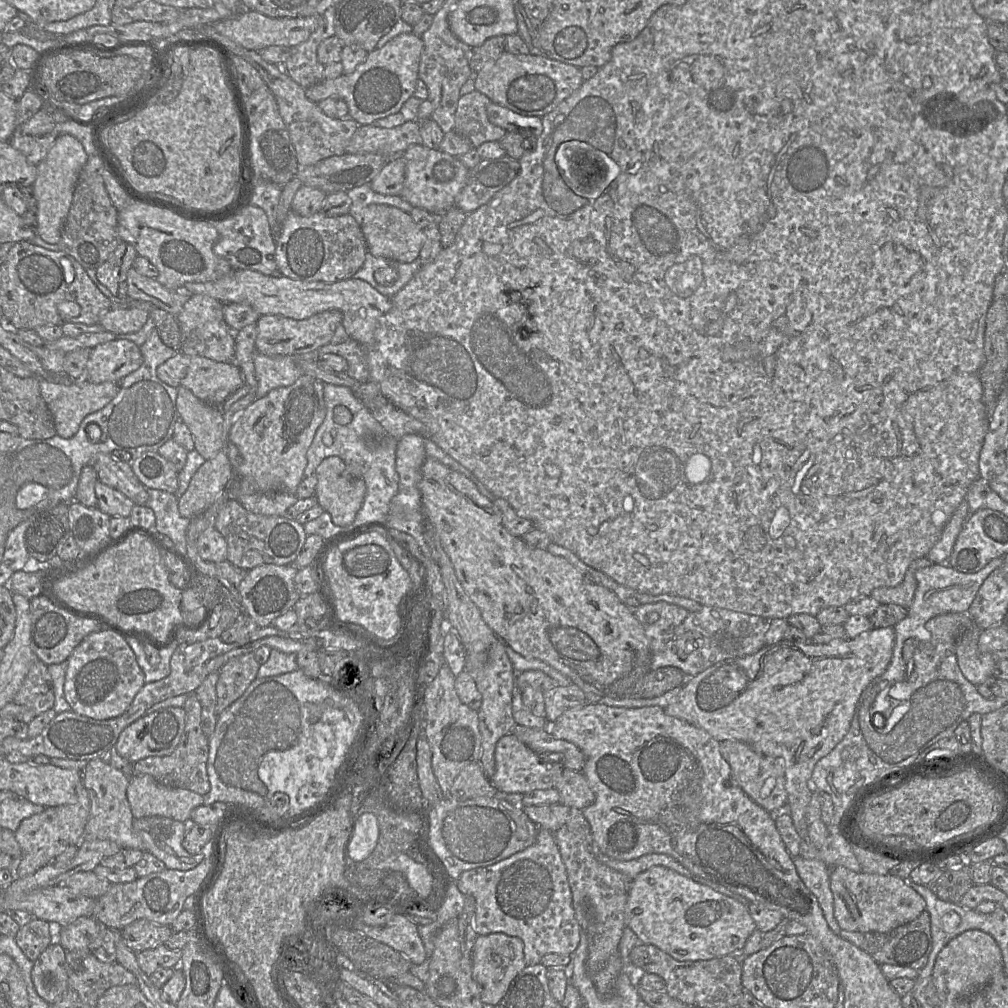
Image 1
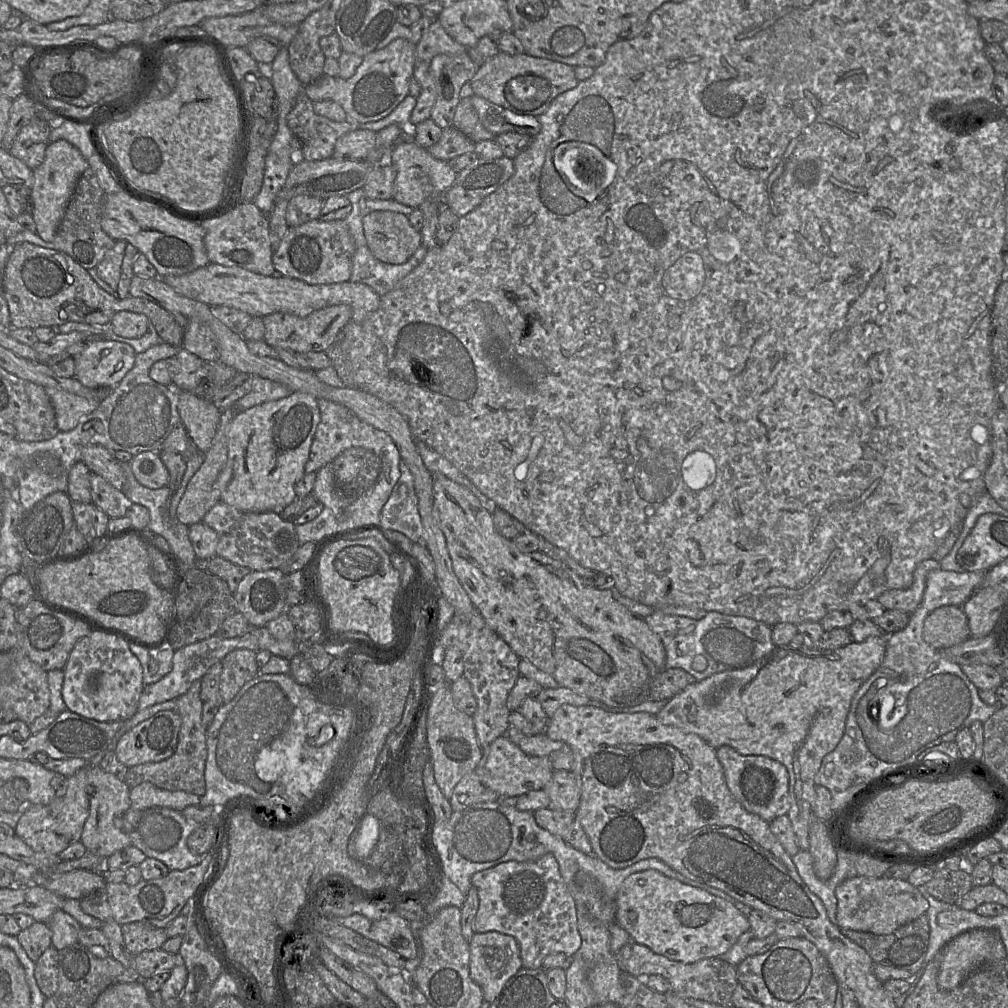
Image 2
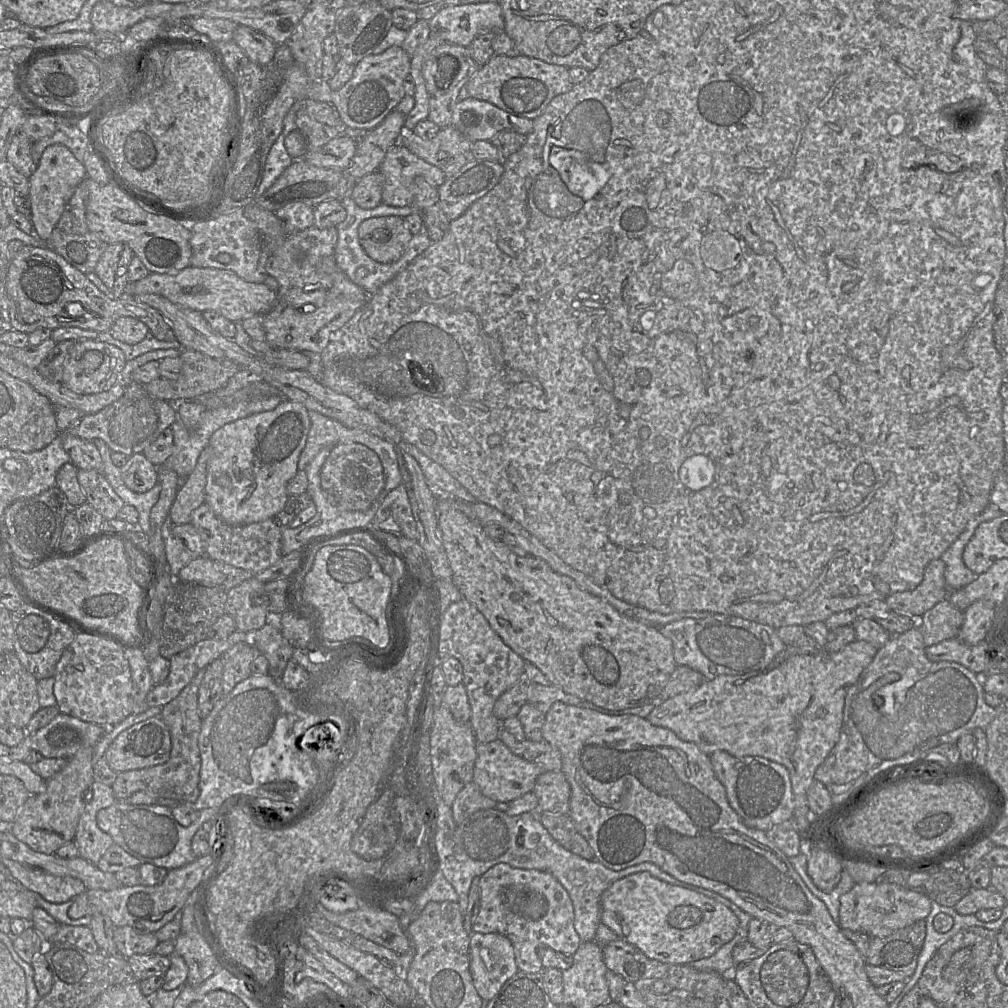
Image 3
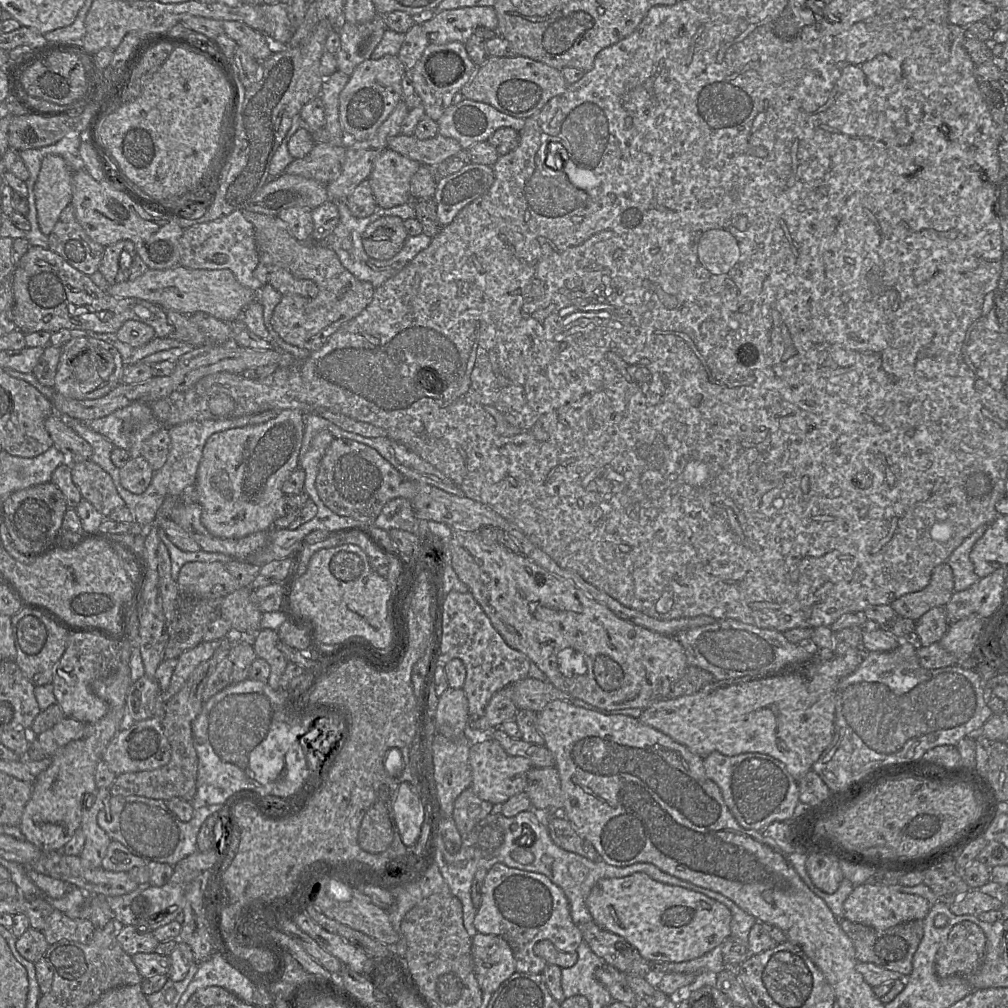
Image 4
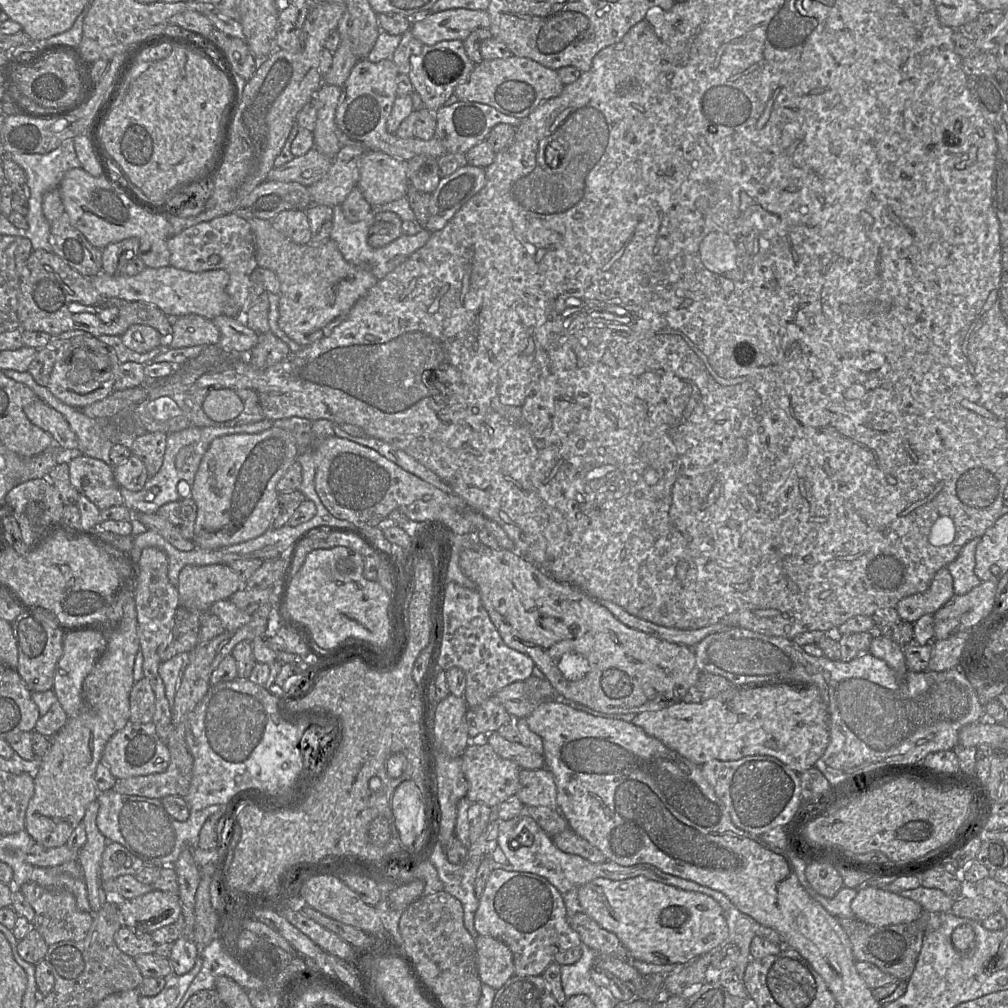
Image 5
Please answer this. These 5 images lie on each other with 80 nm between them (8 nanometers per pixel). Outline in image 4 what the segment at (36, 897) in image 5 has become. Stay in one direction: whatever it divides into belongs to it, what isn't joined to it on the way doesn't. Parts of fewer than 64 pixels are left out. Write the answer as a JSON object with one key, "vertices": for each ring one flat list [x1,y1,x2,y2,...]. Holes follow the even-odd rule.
{"vertices":[[45,898,26,899,37,908,43,919,43,935,49,945,61,940,89,943,95,931,89,919,71,919,61,911,51,906]]}

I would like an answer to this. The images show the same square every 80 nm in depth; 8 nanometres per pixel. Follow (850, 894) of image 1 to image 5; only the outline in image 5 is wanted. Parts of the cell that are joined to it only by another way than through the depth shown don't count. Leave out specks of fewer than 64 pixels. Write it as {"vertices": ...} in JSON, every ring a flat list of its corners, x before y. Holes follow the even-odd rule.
{"vertices":[[871,886,857,890,851,910,855,918,877,926,916,921,924,911,910,898]]}

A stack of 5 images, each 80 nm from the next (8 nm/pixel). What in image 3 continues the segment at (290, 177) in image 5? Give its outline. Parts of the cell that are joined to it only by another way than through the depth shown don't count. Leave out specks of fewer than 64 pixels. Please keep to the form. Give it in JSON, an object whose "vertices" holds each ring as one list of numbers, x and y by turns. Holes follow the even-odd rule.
{"vertices":[[341,134,317,152,306,153,303,159,317,167,345,170,350,165,356,149,357,140,348,134]]}

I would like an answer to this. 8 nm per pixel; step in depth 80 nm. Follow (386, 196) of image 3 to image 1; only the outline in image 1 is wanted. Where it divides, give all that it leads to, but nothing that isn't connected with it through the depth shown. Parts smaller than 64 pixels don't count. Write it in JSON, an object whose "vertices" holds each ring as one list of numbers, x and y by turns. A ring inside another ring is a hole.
{"vertices":[[421,144,408,147,402,157,405,160,405,180,400,194,403,200,434,216,440,216,455,207,455,199,465,186,469,172,458,157,426,148]]}

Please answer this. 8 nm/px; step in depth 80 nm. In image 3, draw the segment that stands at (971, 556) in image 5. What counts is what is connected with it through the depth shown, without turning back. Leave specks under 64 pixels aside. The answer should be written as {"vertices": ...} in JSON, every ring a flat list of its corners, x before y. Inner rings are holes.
{"vertices":[[990,502,982,513,967,523,964,531,942,554,941,559,946,564,945,581,948,587,948,593,949,591,956,591,967,586,977,578,978,575,972,572,962,559,964,548,982,522,1000,517,1003,514,996,504]]}

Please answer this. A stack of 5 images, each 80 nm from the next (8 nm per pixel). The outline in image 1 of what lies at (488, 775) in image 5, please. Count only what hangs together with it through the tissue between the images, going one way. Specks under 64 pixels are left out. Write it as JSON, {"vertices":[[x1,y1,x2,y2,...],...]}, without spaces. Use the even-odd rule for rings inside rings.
{"vertices":[[513,733,499,739,495,748,495,773,489,779,501,795,510,793,527,794,534,790,555,788,564,767,560,762,542,760]]}

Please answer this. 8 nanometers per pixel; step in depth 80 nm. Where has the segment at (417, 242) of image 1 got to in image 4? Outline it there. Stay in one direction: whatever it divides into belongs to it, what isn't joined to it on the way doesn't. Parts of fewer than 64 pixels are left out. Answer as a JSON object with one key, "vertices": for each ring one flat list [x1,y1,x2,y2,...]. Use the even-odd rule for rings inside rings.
{"vertices":[[383,216,370,223,362,234,366,254,376,260,393,258,408,237,404,221,398,216]]}

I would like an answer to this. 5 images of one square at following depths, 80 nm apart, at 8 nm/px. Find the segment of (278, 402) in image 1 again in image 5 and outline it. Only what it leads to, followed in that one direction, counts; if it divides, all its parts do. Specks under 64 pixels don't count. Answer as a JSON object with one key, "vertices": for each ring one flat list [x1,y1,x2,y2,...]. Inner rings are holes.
{"vertices":[[275,426,257,434,238,433,215,438,209,445,209,448,200,462,192,485,191,498,197,506,197,517,194,526,194,537,192,540,195,547,202,550,217,550,257,538,269,530,273,523,273,519,279,515,279,507,277,504,279,493,277,491,277,484,286,474,290,466,296,461,298,455,299,450,293,435,285,429]]}

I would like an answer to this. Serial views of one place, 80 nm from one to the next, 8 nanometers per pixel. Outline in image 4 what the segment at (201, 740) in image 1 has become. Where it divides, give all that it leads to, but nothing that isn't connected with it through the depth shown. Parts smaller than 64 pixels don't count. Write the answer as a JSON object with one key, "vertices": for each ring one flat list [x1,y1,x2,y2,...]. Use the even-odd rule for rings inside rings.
{"vertices":[[229,637,220,640,223,640,223,642,214,654,195,668,180,691,165,704,165,716,162,720,162,726,171,746,170,761,154,770,126,772,117,775,109,788,112,795,135,795,161,800,178,797,189,802,192,801,197,791,196,780,198,773,198,756,193,745,192,722,201,712,203,706,202,693,209,676,215,670,217,664,227,657,229,649,233,645]]}

